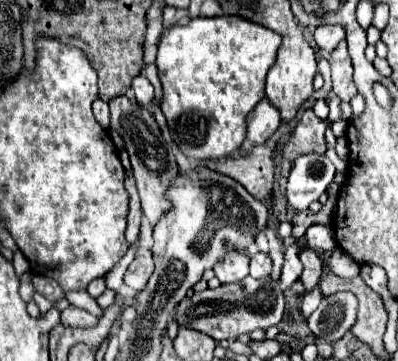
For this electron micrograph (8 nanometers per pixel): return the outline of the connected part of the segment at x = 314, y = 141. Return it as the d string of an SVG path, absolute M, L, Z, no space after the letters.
M310 108L304 110L292 136L280 148L280 156L286 158L288 162L294 162L298 156L304 154L324 154L326 152L324 130L326 130L326 122L320 120Z

